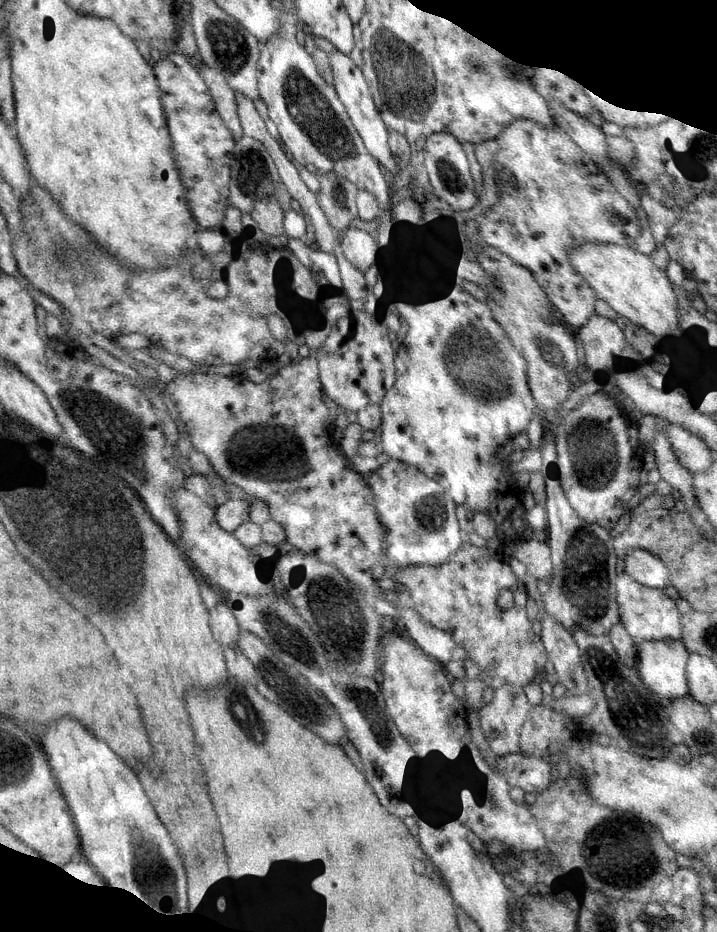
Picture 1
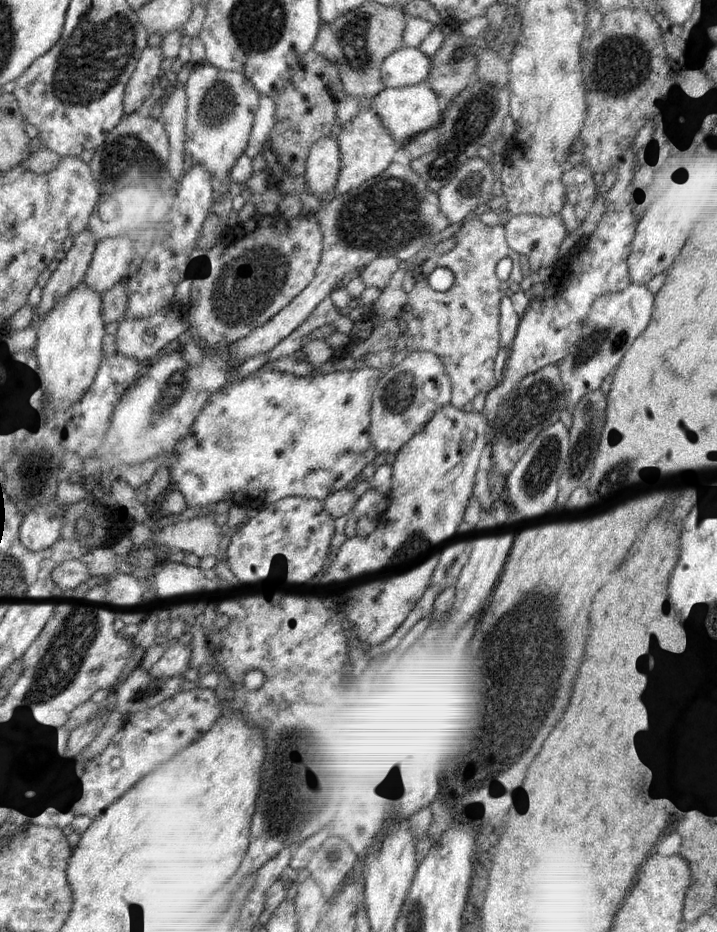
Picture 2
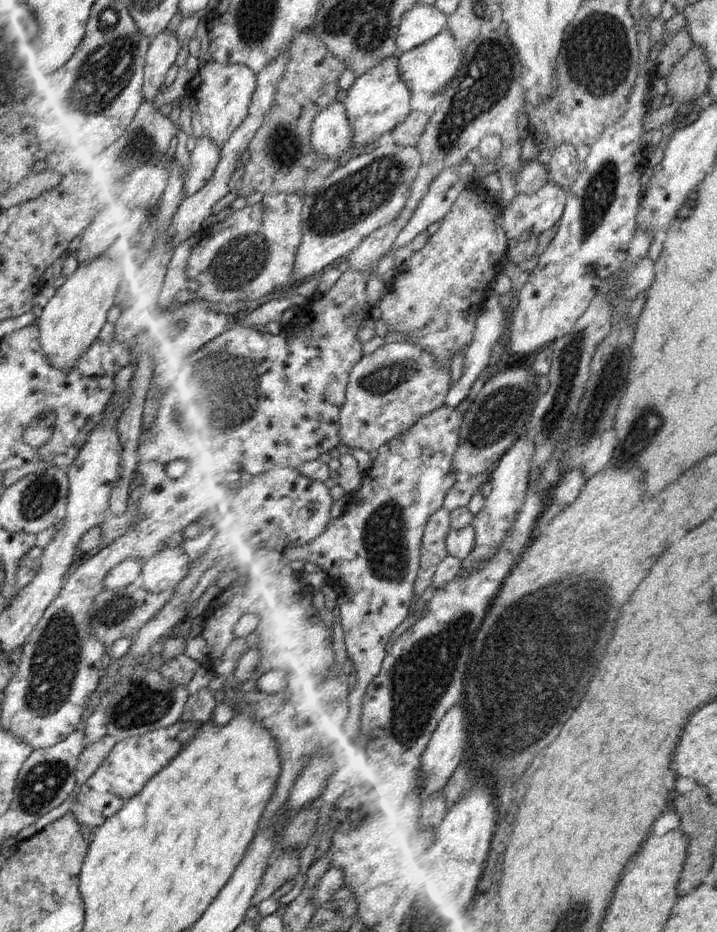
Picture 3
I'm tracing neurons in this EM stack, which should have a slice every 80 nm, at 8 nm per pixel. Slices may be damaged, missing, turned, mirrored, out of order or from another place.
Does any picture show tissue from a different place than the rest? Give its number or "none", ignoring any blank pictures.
none

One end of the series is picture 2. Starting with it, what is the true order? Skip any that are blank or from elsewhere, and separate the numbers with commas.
2, 1, 3

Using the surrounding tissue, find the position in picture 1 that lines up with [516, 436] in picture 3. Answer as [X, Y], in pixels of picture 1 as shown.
[303, 612]

